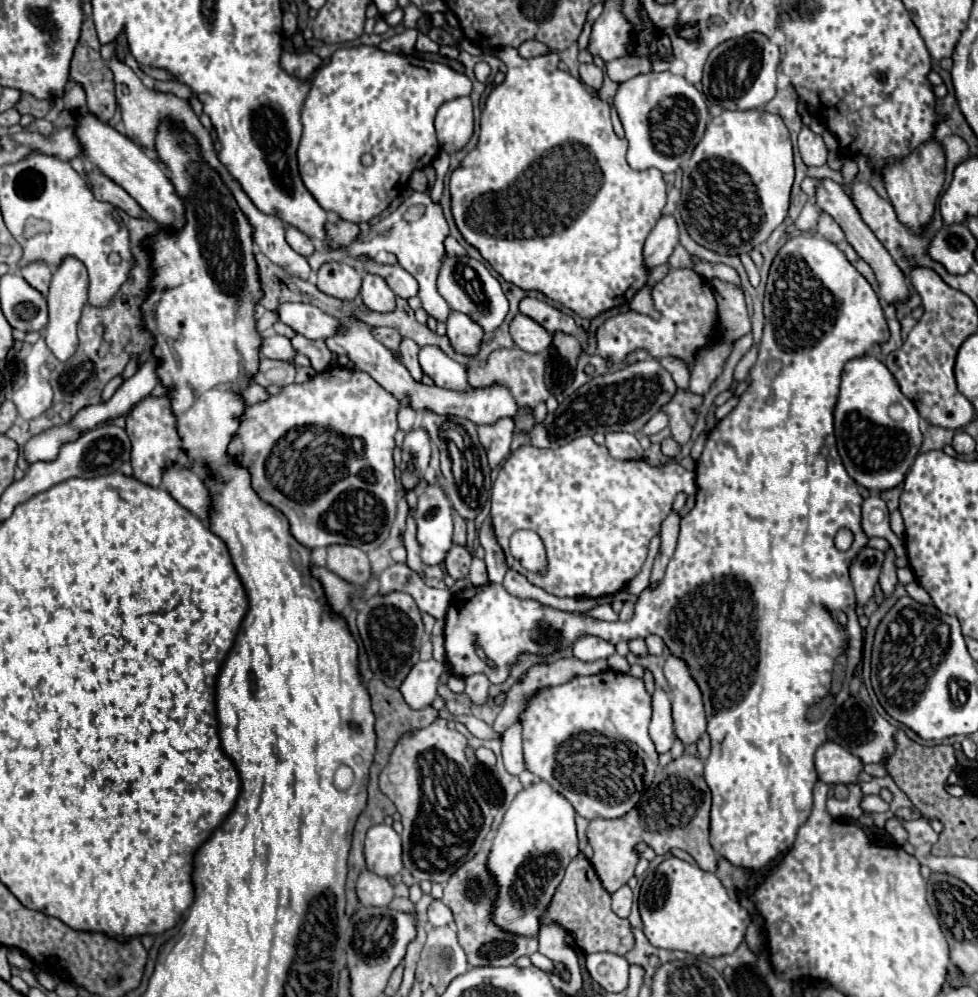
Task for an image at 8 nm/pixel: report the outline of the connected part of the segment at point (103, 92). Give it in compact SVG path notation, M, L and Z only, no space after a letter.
M85 19L83 21L83 29L81 29L81 37L79 37L79 43L75 47L75 53L73 53L73 61L71 61L71 81L79 83L87 95L87 109L89 113L93 113L97 119L101 119L103 123L107 123L115 109L117 109L117 99L115 99L115 81L113 81L113 73L111 69L107 67L107 63L101 59L101 43L97 39L97 33L95 33L95 25L91 19Z

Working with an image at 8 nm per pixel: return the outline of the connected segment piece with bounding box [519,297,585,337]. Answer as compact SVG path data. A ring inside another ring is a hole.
M525 297L519 301L519 311L525 313L527 317L531 317L533 321L537 321L543 329L547 329L549 333L555 331L563 331L563 333L573 333L575 337L585 335L585 331L573 321L573 317L561 313L559 309L555 309L553 305L535 299L535 297Z

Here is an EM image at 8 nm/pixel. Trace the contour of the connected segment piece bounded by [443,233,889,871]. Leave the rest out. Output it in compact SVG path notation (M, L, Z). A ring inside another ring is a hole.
M797 235L787 239L787 243L779 249L777 257L773 259L773 265L769 269L769 279L767 279L767 291L765 291L765 331L763 331L763 339L761 339L761 347L759 347L759 357L755 367L751 369L751 383L745 389L745 393L739 399L739 405L725 417L719 421L719 425L709 433L707 441L705 441L705 449L697 461L695 467L695 483L697 483L697 503L695 507L681 519L681 531L679 531L679 543L675 549L675 555L671 557L665 577L659 585L659 589L645 589L639 595L639 601L635 603L635 615L631 621L599 621L593 619L589 615L583 613L565 613L553 607L547 607L535 599L521 599L521 597L513 597L509 595L503 585L497 583L487 583L481 587L467 587L459 593L453 595L449 611L445 615L445 659L449 663L449 669L455 677L469 677L475 673L483 673L493 685L501 685L507 681L511 667L517 663L519 655L529 653L529 655L541 655L547 657L555 651L563 651L565 647L573 645L577 639L587 637L587 635L595 635L601 637L605 641L609 641L611 645L617 645L619 641L631 641L631 639L645 639L649 635L659 635L665 645L669 647L669 651L681 659L685 659L685 663L689 665L689 671L693 675L693 679L697 681L701 693L703 693L703 701L705 701L705 711L707 711L707 733L711 737L711 755L705 761L705 781L711 789L713 795L713 803L711 803L711 847L717 855L721 855L723 859L727 859L731 865L735 867L743 867L749 871L765 871L767 867L771 867L775 861L779 861L793 845L797 829L807 821L811 809L813 809L813 787L817 783L817 771L815 771L815 751L827 741L825 735L825 727L831 721L831 717L835 715L835 711L845 703L845 699L849 697L849 691L843 689L833 705L827 709L827 713L817 719L817 721L809 721L807 719L807 711L809 707L817 705L819 701L823 701L829 695L831 689L831 673L833 673L833 665L837 661L839 655L845 653L847 657L847 675L853 677L853 671L857 667L857 663L861 661L861 649L863 649L863 631L857 623L857 615L855 615L855 593L853 593L853 585L849 581L849 565L851 559L859 553L861 547L867 545L869 537L863 533L861 529L861 505L863 505L863 497L859 495L857 483L849 477L849 473L843 467L843 461L837 453L837 445L835 445L835 433L833 433L833 409L837 403L837 393L839 393L839 383L841 383L841 373L843 373L843 365L853 359L853 357L861 357L867 353L867 349L873 343L883 343L889 339L889 331L887 331L887 321L883 315L883 309L879 305L877 293L873 291L873 287L865 281L865 277L861 277L861 273L857 273L857 269L853 269L853 265L849 265L847 257L843 255L843 251L839 247L835 247L831 241L825 241L825 237L817 237L817 235ZM847 527L853 531L855 535L855 543L853 549L847 551L839 551L833 545L835 533ZM837 611L845 611L847 613L847 625L841 627L835 619L833 613ZM477 647L481 647L485 651L487 657L491 657L497 663L497 669L491 669L479 655L477 655Z

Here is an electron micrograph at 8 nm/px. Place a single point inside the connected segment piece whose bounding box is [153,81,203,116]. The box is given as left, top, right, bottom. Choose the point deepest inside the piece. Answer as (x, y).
(173, 87)

